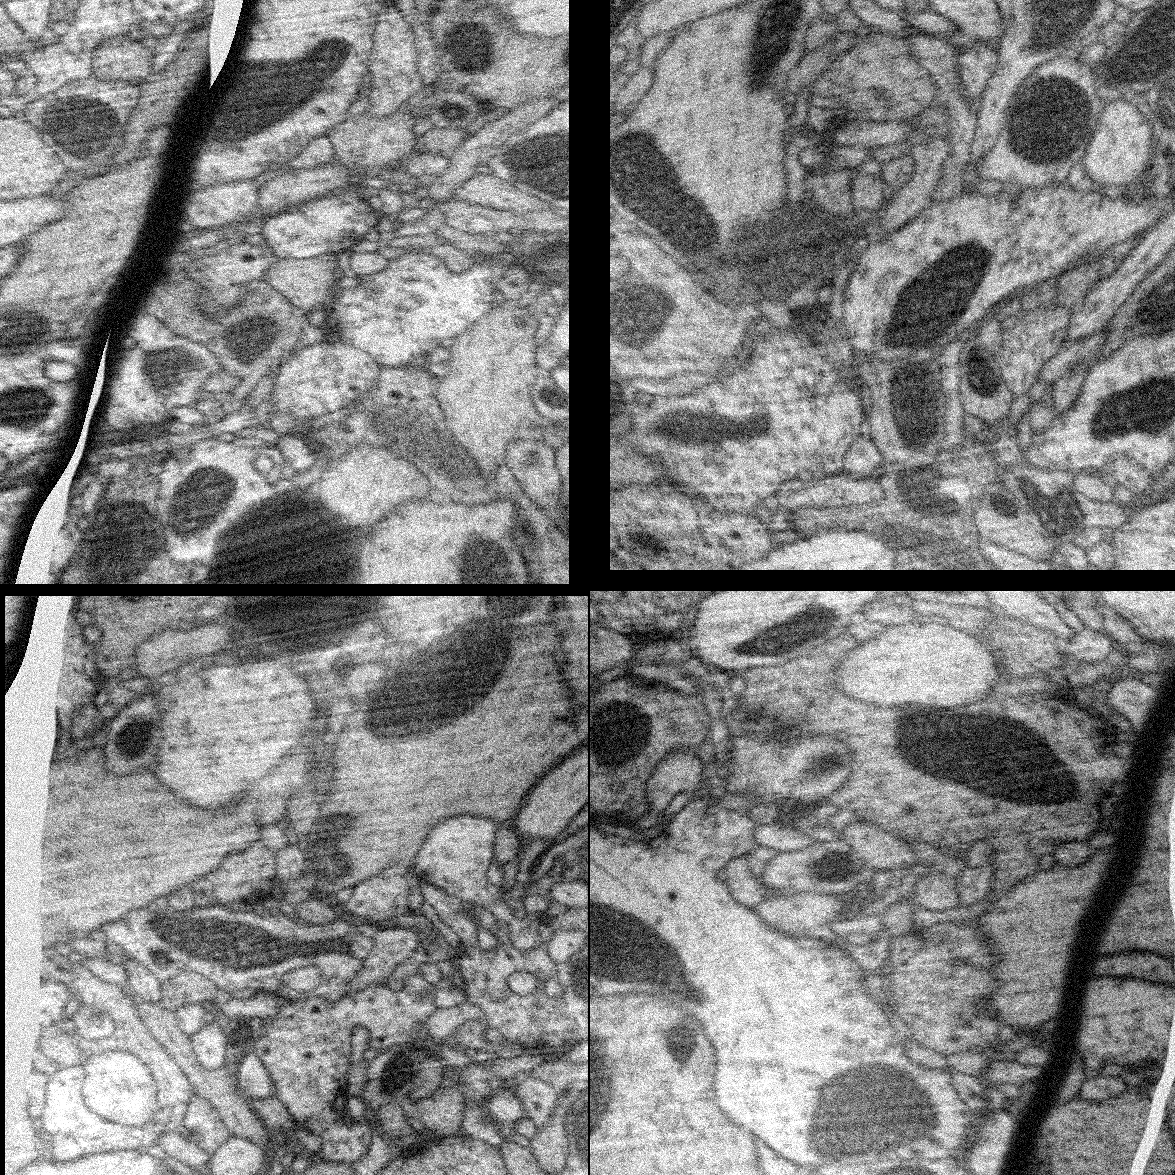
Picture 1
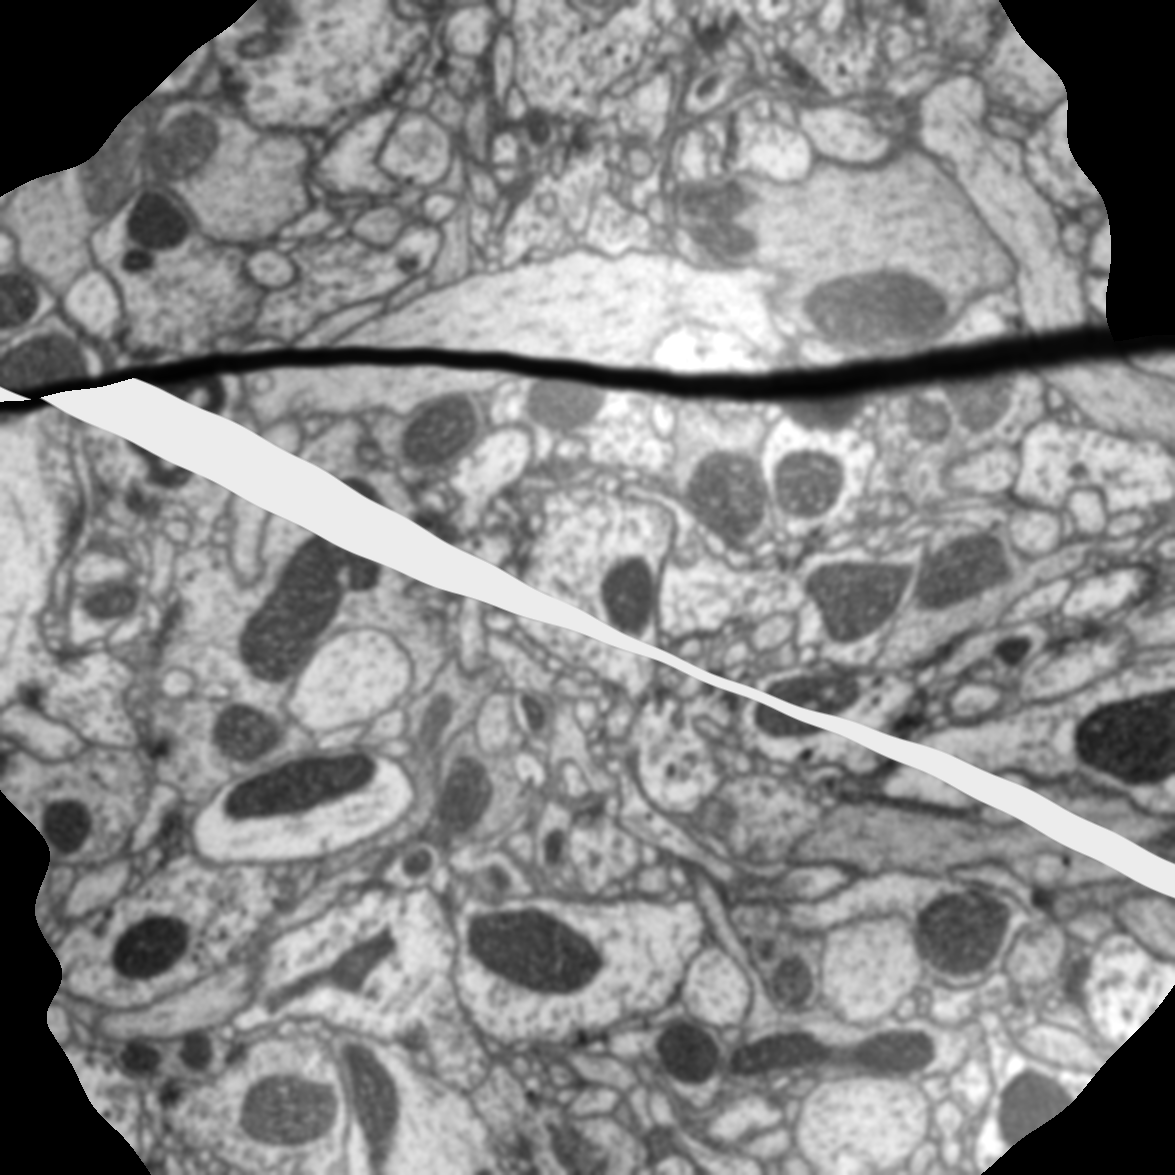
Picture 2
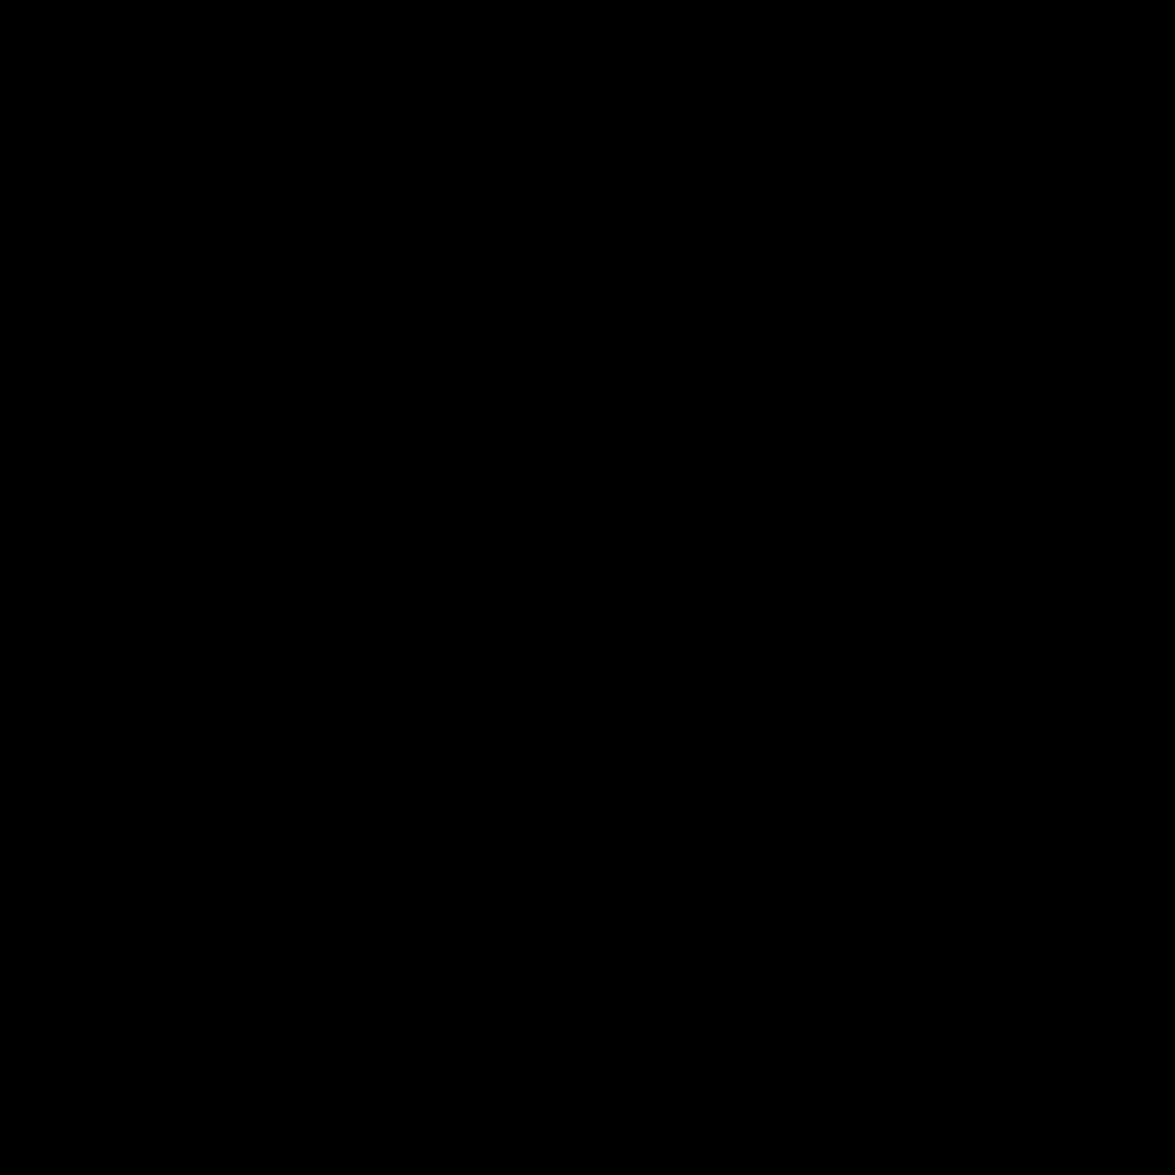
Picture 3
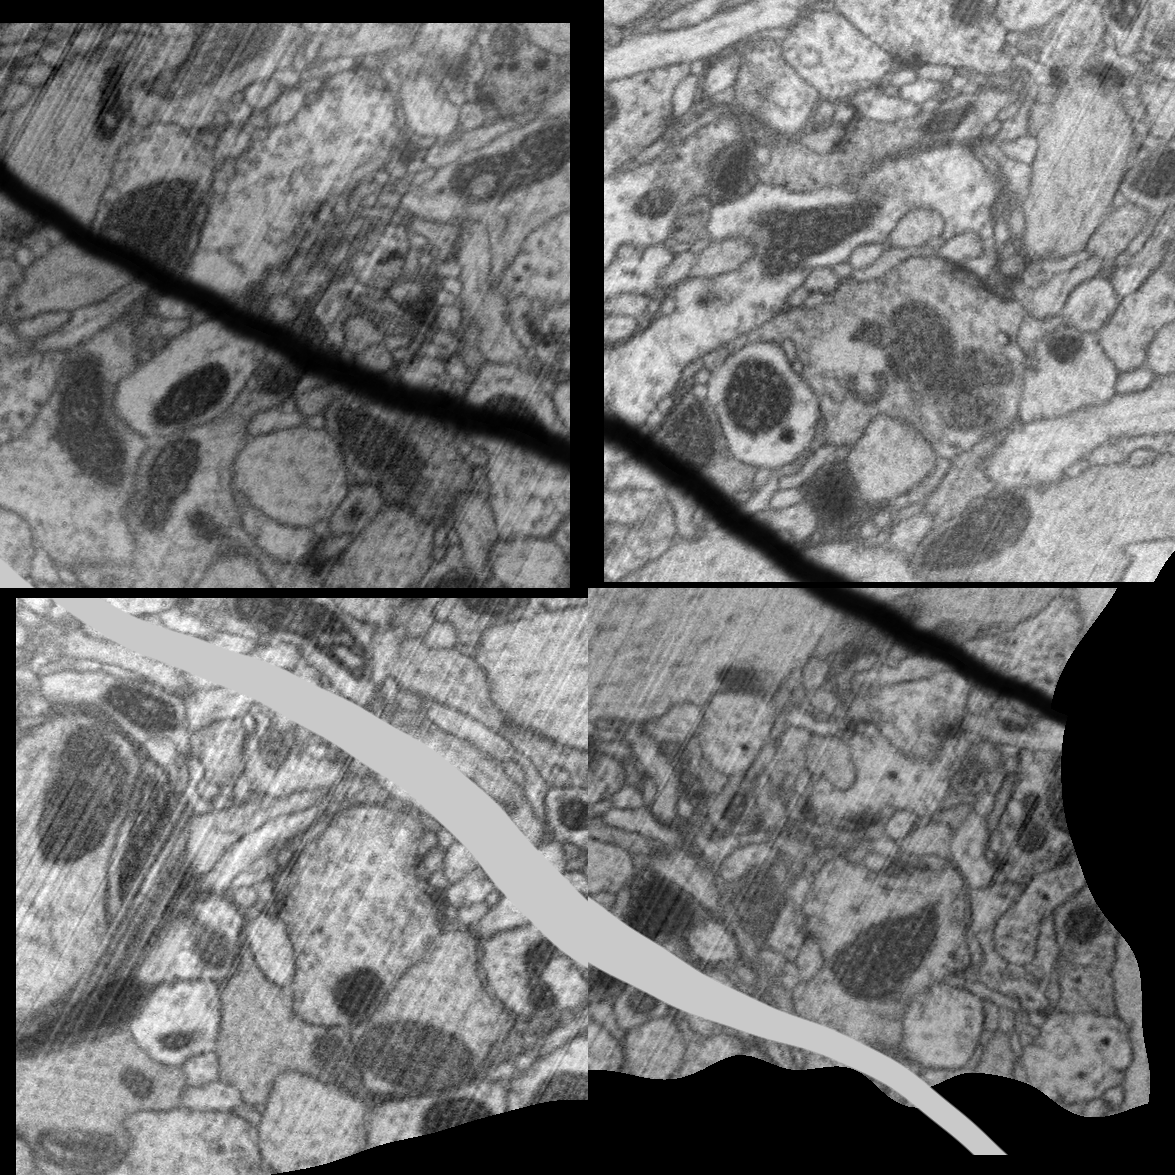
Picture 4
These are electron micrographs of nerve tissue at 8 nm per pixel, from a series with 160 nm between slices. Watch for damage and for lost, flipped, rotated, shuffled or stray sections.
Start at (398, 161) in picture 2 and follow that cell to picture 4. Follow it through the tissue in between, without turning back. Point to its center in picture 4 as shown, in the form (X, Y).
(593, 865)

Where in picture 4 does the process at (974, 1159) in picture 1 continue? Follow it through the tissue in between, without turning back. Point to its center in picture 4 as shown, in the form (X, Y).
(266, 935)

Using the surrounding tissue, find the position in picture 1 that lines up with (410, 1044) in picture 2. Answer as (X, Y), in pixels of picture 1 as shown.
(780, 299)

